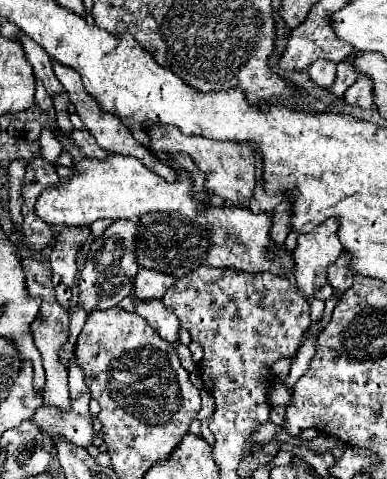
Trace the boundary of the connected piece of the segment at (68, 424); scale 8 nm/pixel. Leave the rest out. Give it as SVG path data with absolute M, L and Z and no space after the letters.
M71 360L69 368L69 392L71 397L71 410L64 412L55 406L41 406L33 414L35 426L43 434L47 434L53 442L63 436L67 442L75 446L91 446L93 444L93 418L89 414L89 400L91 394L83 382L83 372L75 366L75 360Z

